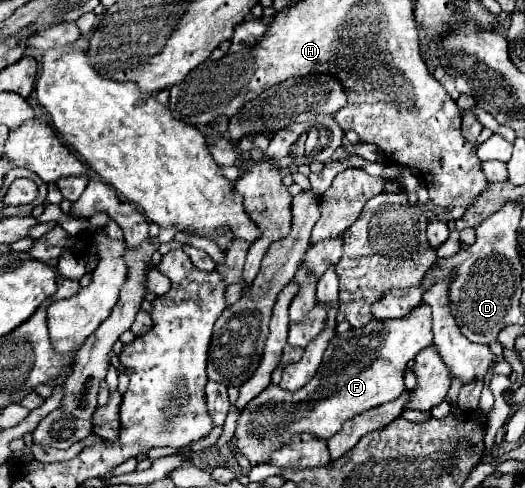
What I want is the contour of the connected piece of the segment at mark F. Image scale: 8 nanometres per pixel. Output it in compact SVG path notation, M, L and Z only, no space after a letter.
M424 302L420 308L416 308L406 318L382 320L382 322L372 320L362 328L350 328L344 334L336 334L324 352L324 358L322 358L322 364L316 376L308 384L304 384L296 392L288 392L280 388L278 384L268 384L268 388L264 388L254 400L246 404L246 408L240 412L240 418L238 418L238 426L234 434L234 440L236 440L234 448L242 456L246 456L252 466L258 466L258 464L266 464L276 448L290 444L292 436L300 432L308 432L320 440L330 440L336 432L340 432L346 420L402 396L404 370L406 370L408 360L412 360L422 348L430 344L432 344L432 312L430 312L430 306Z

